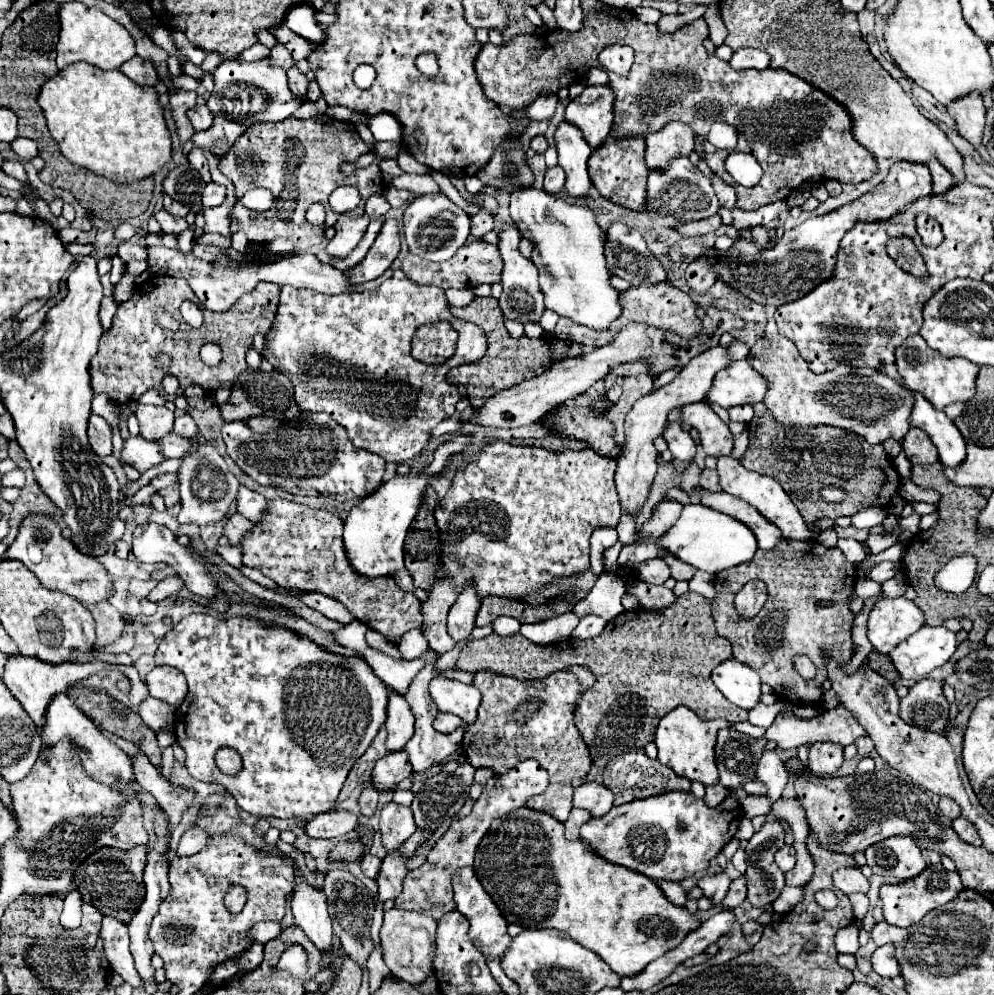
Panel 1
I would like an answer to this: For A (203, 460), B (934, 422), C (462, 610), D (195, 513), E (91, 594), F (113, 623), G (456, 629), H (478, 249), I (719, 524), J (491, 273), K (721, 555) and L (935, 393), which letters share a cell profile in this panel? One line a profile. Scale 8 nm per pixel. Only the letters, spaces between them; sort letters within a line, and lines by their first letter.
A D
B
C G
E
F
H J
I K
L

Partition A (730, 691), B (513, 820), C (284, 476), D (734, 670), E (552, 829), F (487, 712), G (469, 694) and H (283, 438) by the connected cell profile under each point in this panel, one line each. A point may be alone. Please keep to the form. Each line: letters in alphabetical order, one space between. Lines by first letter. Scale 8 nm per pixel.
A D
B E
C H
F
G

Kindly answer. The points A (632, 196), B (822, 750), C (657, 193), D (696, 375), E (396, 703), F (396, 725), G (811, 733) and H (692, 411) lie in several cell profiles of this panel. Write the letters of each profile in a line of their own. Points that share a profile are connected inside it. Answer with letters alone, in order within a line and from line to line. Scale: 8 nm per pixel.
A
B
C
D
E F
G
H

